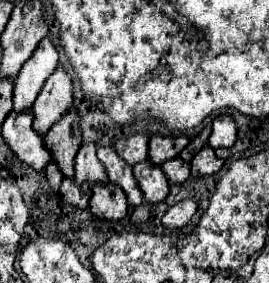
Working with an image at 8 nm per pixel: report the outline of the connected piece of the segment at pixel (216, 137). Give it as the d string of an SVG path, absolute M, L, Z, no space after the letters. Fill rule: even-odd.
M218 115L212 123L212 135L208 139L208 145L214 149L218 147L232 147L236 143L236 123L230 115Z

